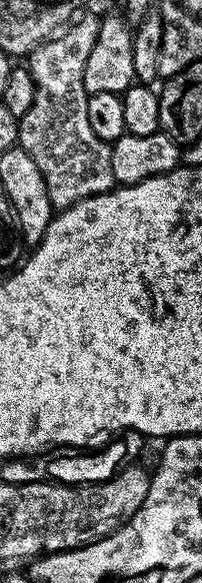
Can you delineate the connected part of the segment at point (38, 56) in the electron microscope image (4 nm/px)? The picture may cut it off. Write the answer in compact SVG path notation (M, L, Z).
M83 16L69 23L52 39L43 40L26 57L26 67L32 72L36 93L30 110L20 117L19 147L24 148L26 154L34 158L38 170L42 170L50 202L57 211L64 211L91 196L110 192L116 184L110 165L109 141L94 134L86 115L89 98L84 85L86 58L90 58L90 50L94 50L101 17Z

